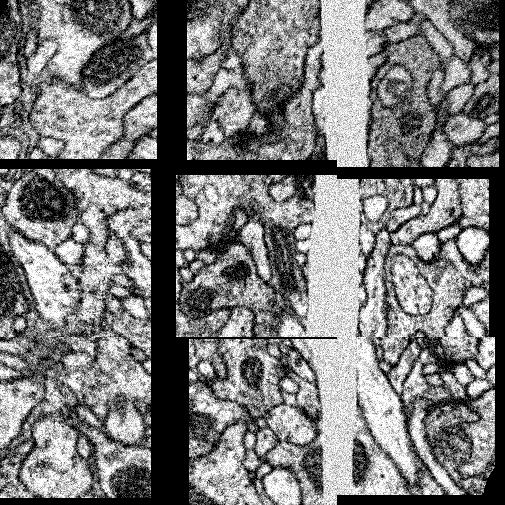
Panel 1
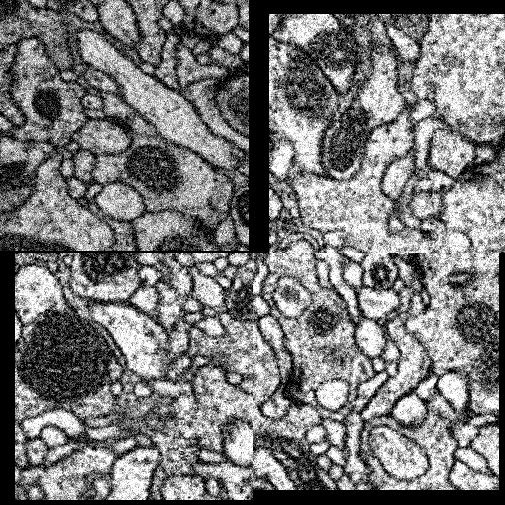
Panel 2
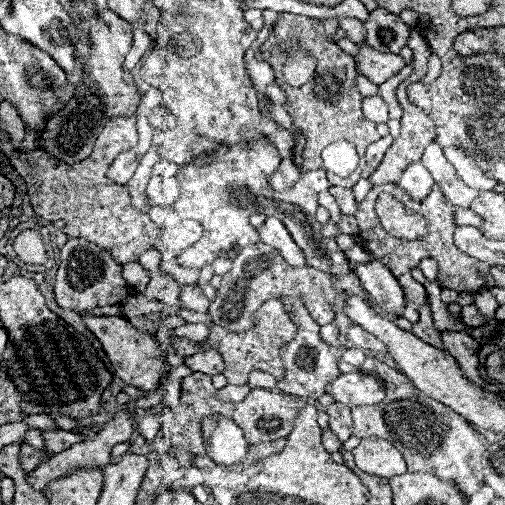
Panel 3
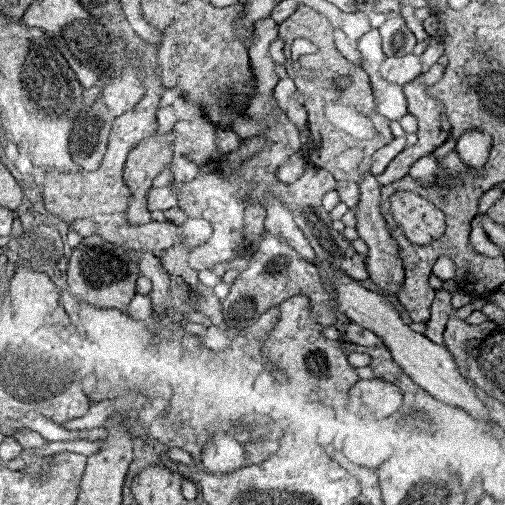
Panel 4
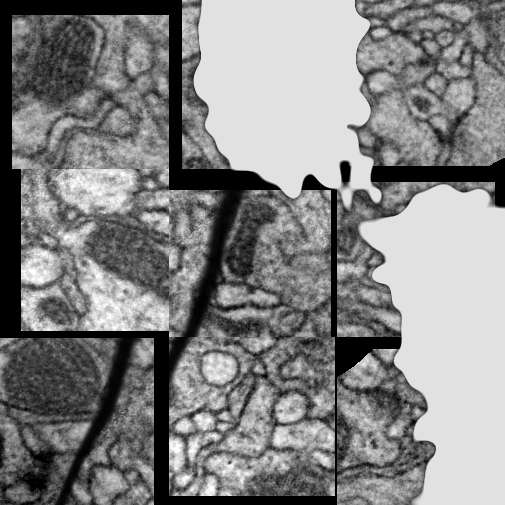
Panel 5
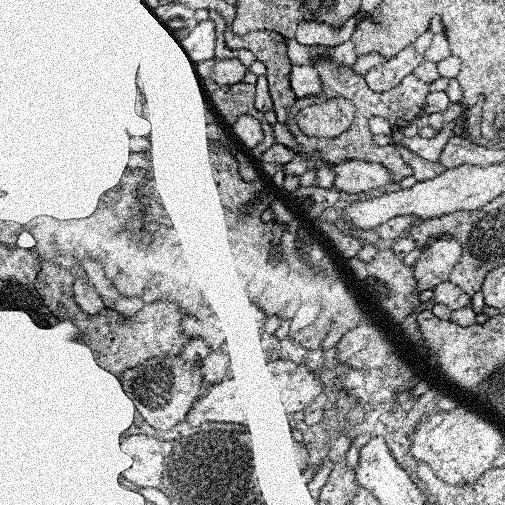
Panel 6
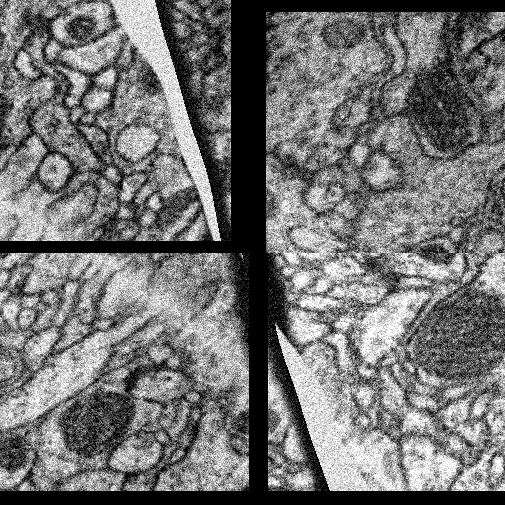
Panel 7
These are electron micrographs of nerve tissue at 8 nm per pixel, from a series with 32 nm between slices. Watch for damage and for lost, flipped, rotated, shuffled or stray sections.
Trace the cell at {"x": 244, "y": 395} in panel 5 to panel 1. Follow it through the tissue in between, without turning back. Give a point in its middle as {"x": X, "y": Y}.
{"x": 397, "y": 218}

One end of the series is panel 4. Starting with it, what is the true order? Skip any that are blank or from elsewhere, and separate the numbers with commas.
4, 1, 2, 6, 3, 7, 5

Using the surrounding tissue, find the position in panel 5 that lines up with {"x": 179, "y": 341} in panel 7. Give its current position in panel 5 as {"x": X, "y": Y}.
{"x": 358, "y": 268}

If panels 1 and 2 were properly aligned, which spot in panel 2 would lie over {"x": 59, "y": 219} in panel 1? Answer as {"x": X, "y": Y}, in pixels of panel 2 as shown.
{"x": 126, "y": 269}

